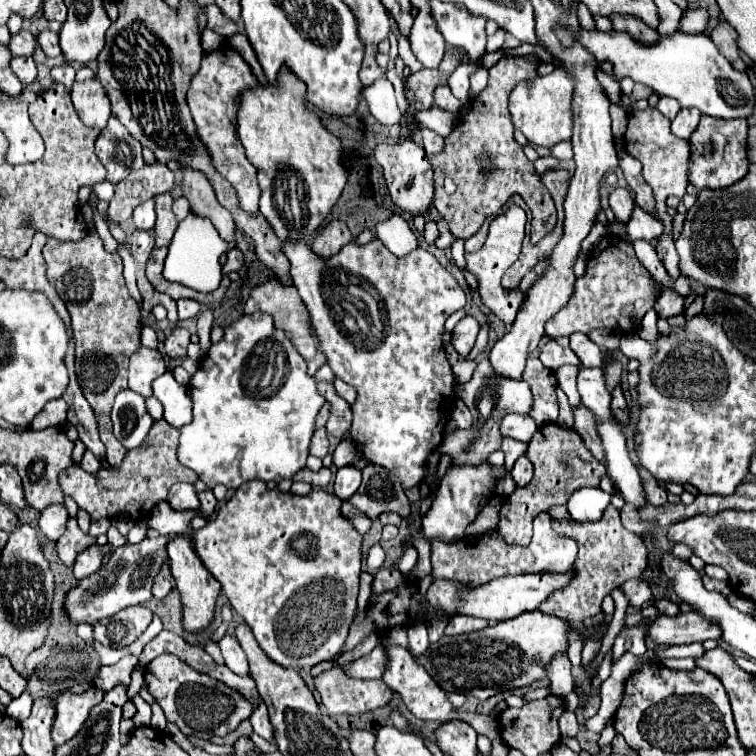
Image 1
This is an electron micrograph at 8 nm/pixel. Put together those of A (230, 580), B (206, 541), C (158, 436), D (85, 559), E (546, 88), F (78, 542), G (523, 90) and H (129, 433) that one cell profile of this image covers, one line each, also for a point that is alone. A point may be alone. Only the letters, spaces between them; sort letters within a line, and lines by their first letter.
A B
C
D
E G
F
H

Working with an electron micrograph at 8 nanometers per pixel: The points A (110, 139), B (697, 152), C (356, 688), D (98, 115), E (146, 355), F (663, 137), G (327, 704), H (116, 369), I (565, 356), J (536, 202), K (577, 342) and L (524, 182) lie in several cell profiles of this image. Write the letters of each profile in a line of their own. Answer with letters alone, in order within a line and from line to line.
A
B
C G
D
E
F
H
I
J L
K

